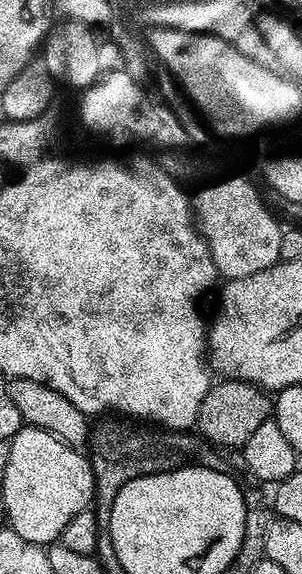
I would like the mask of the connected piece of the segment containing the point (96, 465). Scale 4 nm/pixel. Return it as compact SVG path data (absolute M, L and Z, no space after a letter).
M108 420L97 421L100 423L97 426L95 423L91 427L86 450L90 455L94 475L94 506L99 517L107 520L114 496L118 496L118 492L128 483L129 478L141 474L161 474L167 470L179 470L185 458L184 450L180 447L179 433L165 432L160 428L145 428L143 425L129 424L124 420L104 421Z

